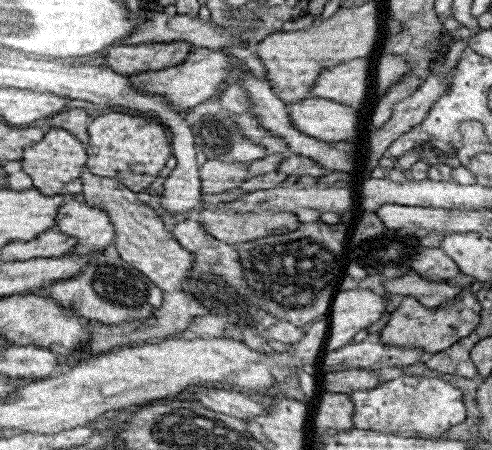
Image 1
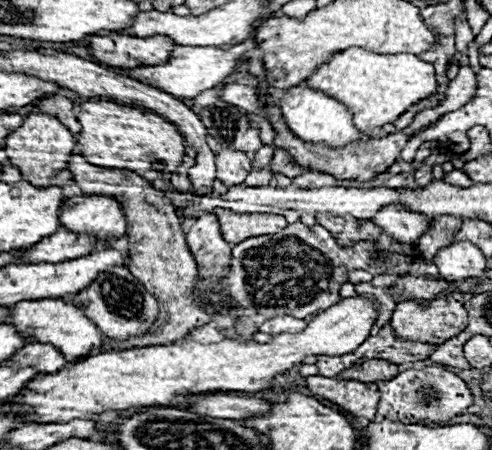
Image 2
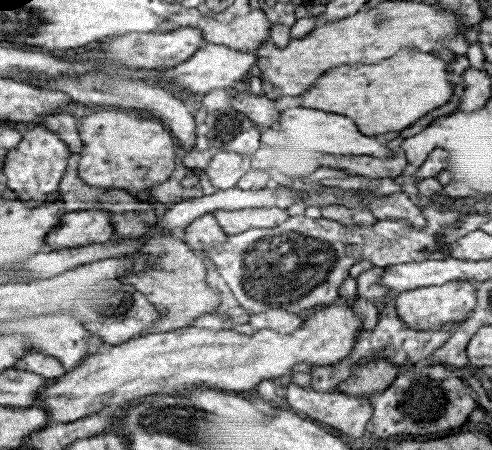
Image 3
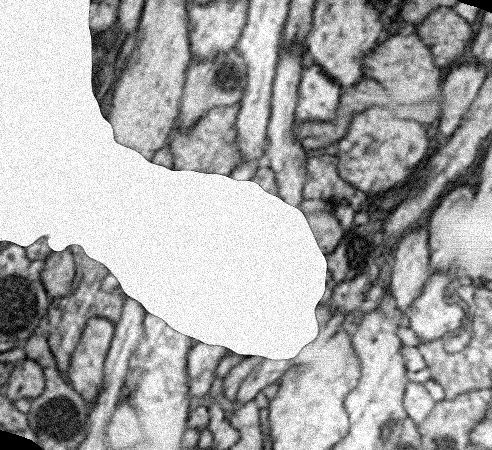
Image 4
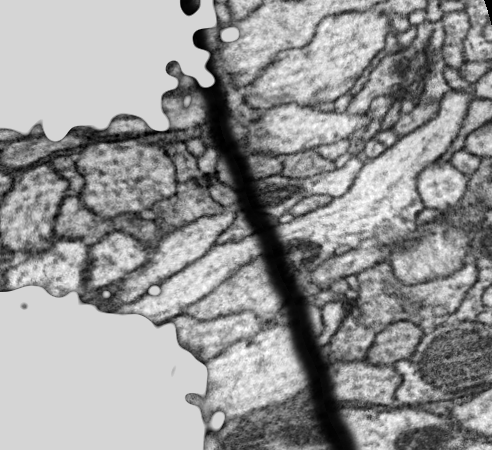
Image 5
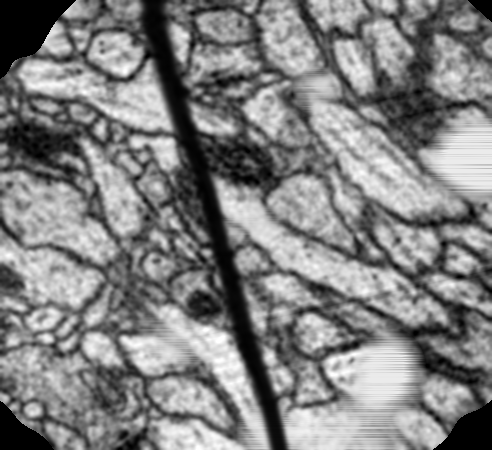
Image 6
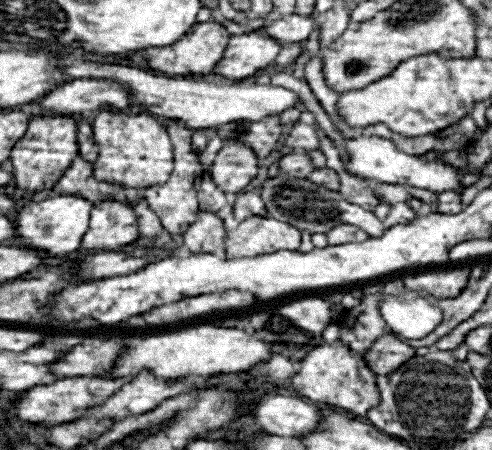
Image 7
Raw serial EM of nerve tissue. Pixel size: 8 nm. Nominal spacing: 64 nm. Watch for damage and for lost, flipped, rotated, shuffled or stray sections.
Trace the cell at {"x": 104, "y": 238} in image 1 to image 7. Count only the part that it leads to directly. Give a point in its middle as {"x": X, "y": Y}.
{"x": 113, "y": 224}

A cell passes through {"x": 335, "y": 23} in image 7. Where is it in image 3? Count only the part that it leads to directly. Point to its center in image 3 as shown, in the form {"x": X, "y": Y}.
{"x": 341, "y": 7}

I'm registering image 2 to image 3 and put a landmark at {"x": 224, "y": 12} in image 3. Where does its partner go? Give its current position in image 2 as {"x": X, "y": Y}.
{"x": 209, "y": 11}

